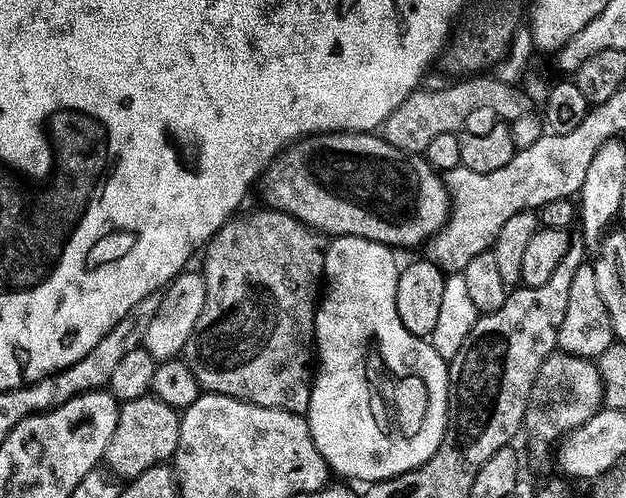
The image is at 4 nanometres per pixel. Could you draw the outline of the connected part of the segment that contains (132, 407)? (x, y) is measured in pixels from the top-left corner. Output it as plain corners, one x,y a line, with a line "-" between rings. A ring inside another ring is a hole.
151,394
122,403
117,416
117,429
109,439
109,448
105,448
103,453
106,469
116,479
130,480
141,476
141,472
149,468
170,463
179,443
180,417
180,411

